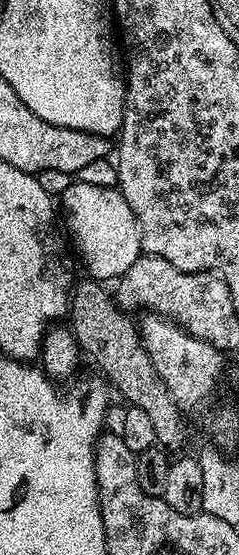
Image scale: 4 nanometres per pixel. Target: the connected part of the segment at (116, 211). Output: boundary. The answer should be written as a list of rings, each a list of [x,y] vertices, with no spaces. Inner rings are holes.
[[[78,179],[67,189],[61,190],[60,196],[60,213],[64,218],[65,232],[72,245],[74,240],[74,245],[90,272],[87,274],[93,280],[103,283],[123,277],[128,267],[132,267],[132,263],[136,263],[136,259],[143,256],[143,252],[138,220],[132,207],[128,207],[128,199],[124,199],[121,189],[100,187]]]

